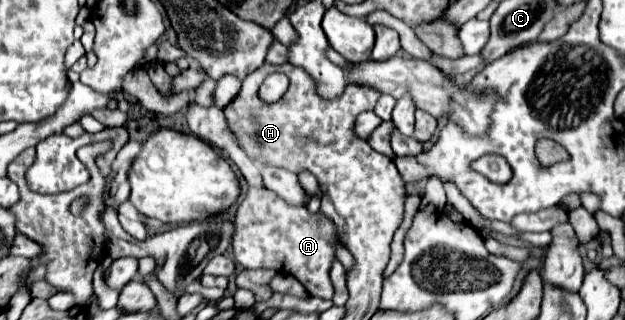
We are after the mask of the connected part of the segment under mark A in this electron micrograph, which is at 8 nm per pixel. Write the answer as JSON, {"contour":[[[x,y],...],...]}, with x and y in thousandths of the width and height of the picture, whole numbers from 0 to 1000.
{"contour":[[[448,634],[454,653],[451,691],[442,697],[378,697],[378,728],[371,747],[374,809],[390,841],[429,834],[451,853],[467,853],[499,928],[531,934],[534,897],[528,884],[528,834],[534,816],[536,766],[542,759],[539,719],[531,691],[515,666],[496,666],[490,647],[467,647]]]}

